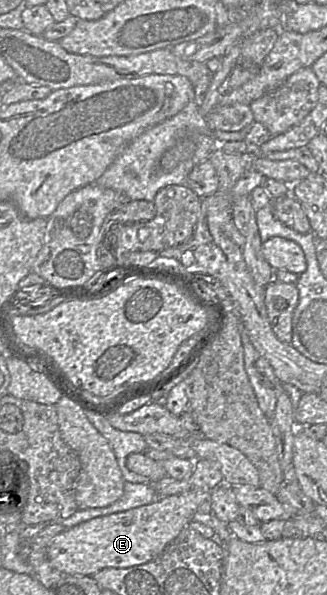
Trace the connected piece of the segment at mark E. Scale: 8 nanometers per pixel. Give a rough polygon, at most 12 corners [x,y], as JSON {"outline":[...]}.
{"outline":[[212,490],[65,529],[46,548],[65,575],[159,556]]}

